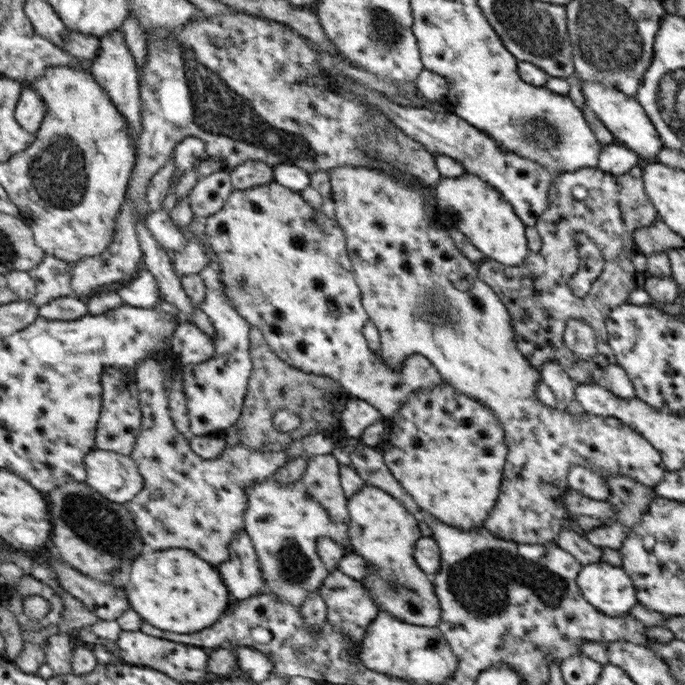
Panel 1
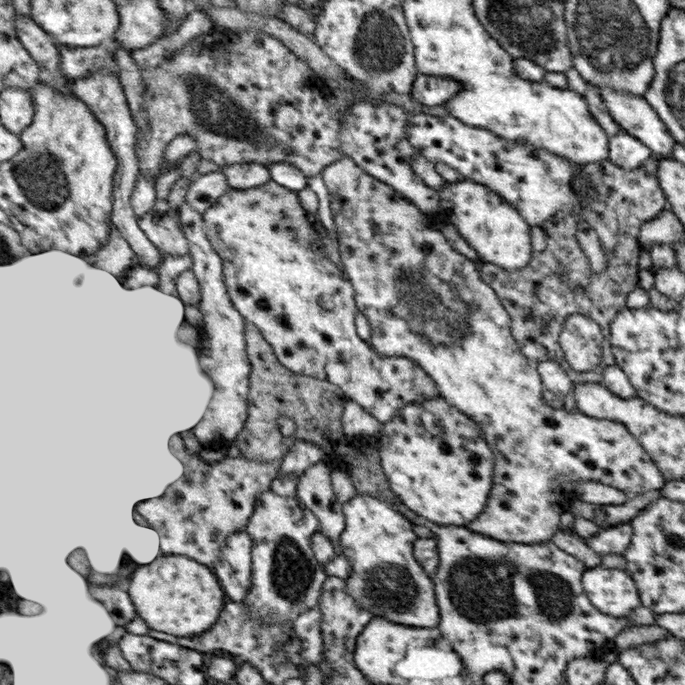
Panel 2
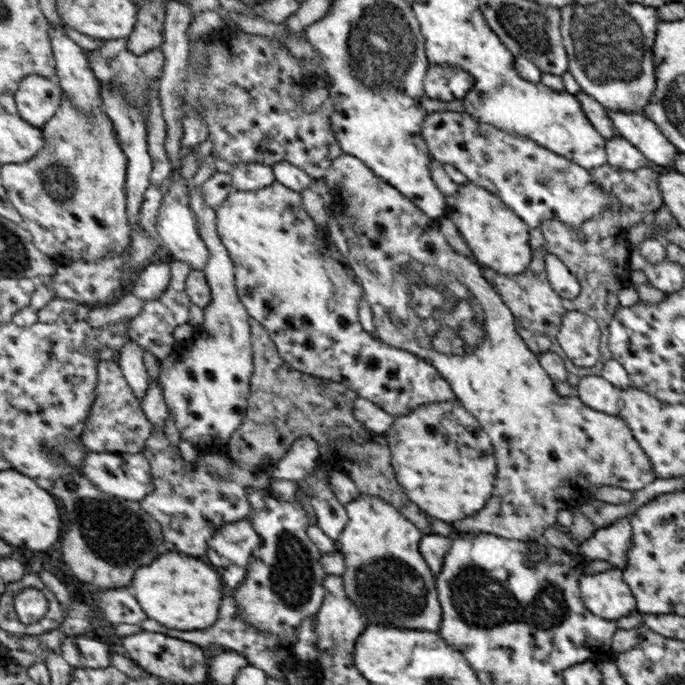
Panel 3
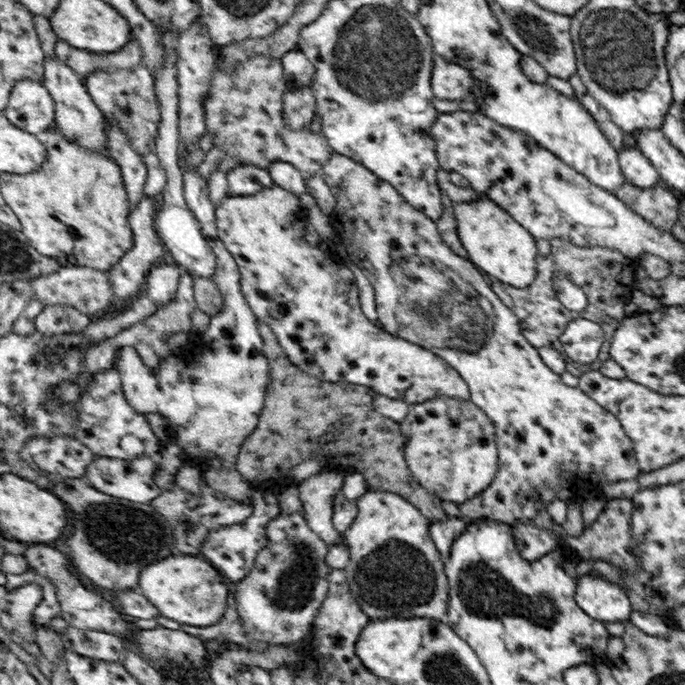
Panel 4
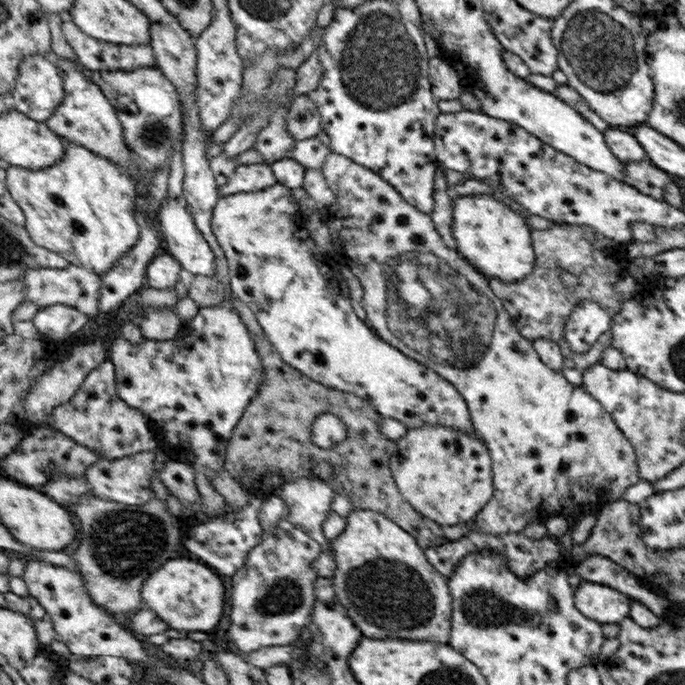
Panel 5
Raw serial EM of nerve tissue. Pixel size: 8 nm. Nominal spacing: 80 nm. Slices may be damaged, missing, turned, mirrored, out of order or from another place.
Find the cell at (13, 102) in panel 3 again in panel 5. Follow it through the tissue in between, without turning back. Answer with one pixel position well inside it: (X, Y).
(25, 143)

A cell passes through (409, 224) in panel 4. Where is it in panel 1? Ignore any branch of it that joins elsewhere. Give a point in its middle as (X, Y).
(428, 299)

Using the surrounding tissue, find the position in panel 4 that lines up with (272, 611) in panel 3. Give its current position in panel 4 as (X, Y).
(279, 609)

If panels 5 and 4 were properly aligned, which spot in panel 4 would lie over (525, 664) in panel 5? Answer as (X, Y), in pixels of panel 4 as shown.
(526, 655)

